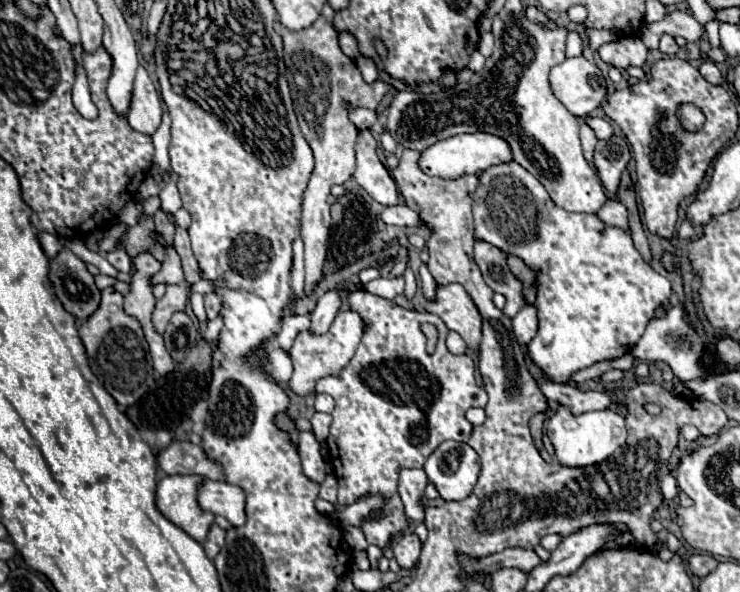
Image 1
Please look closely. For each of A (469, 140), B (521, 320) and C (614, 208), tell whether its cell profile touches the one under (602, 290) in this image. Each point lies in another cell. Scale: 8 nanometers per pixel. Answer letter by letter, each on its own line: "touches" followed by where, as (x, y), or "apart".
A: touches (495, 164)
B: touches (538, 324)
C: touches (611, 224)

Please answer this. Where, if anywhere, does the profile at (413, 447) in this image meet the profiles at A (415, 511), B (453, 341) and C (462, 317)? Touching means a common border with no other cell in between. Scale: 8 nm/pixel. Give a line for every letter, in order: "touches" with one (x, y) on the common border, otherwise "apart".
A: touches (399, 494)
B: touches (448, 348)
C: touches (437, 316)

